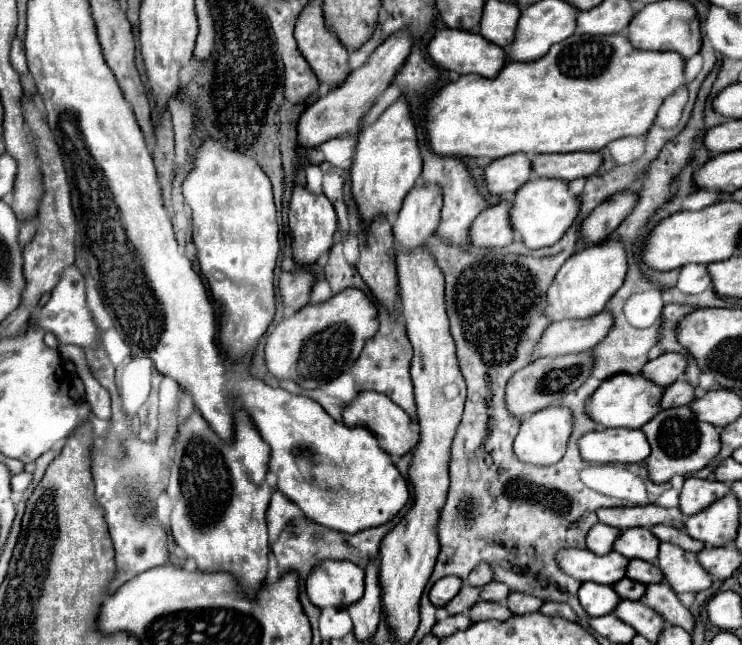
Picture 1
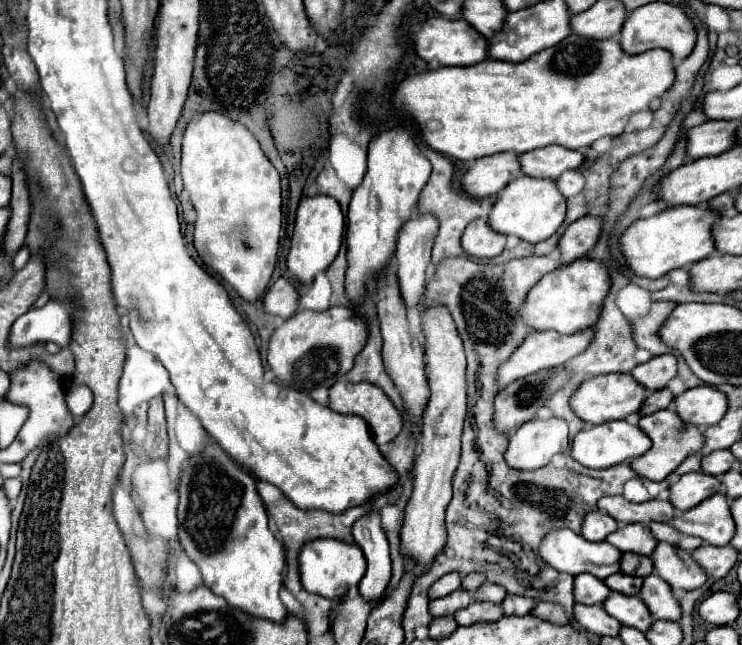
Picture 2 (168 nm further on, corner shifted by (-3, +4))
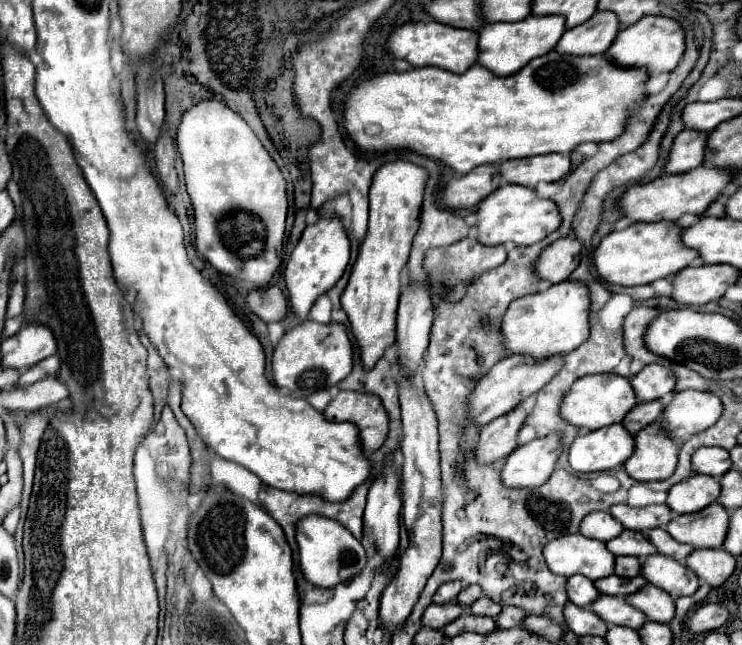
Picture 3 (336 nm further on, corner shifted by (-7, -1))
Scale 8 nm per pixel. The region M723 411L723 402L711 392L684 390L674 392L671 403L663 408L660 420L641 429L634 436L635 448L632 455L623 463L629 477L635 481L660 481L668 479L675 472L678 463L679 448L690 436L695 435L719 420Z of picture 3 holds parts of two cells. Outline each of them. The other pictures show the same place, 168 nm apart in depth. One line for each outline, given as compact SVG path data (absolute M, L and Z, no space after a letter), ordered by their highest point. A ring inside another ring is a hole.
M684 390L674 392L671 403L663 408L660 421L662 421L663 430L668 438L684 443L690 436L715 425L722 411L723 402L717 395L711 392Z
M655 421L641 429L634 440L634 452L622 466L629 477L638 482L651 482L668 479L673 475L679 448L683 443L667 437L662 421Z

